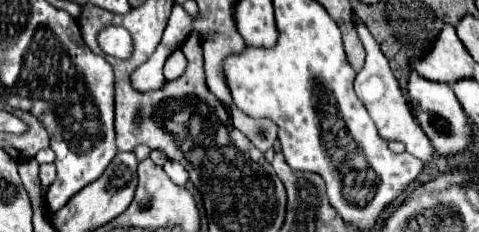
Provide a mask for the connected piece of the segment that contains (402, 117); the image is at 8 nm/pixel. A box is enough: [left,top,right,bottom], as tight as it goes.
[353,17,433,161]

